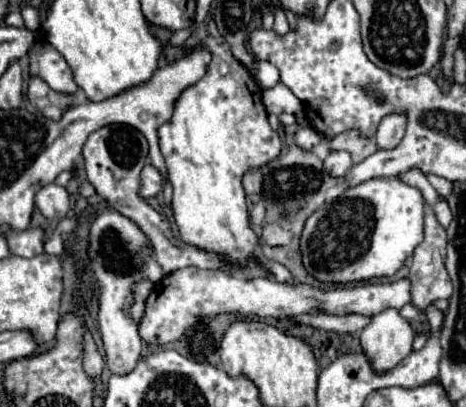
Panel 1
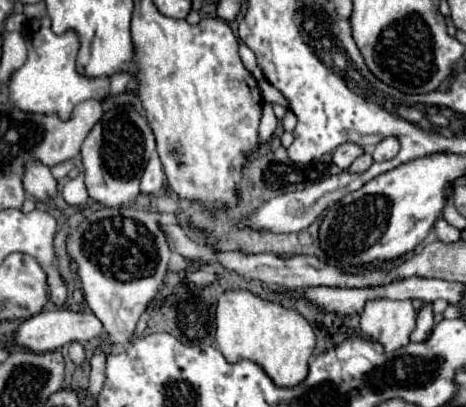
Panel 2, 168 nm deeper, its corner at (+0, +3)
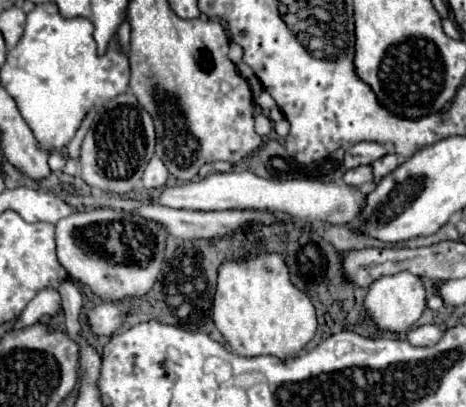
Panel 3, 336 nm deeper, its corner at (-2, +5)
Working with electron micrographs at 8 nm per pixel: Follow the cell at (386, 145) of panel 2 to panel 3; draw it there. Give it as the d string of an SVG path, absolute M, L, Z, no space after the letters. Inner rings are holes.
M390 152L390 154L386 154L386 156L378 158L378 160L374 160L374 162L372 162L372 168L374 168L374 178L376 178L376 182L378 182L382 176L390 174L396 166L398 166L398 158L396 158L394 152Z

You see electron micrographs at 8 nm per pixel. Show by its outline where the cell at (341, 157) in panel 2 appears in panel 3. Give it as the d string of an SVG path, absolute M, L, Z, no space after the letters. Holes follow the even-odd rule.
M356 142L346 148L344 154L344 166L346 168L356 168L360 164L372 164L374 160L382 158L388 150L378 144L378 142Z

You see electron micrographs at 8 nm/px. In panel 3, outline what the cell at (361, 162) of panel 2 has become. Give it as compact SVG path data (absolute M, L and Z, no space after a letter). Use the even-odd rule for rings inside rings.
M356 166L352 170L348 170L344 174L344 182L350 184L350 186L360 186L364 182L370 182L374 176L372 176L372 166Z

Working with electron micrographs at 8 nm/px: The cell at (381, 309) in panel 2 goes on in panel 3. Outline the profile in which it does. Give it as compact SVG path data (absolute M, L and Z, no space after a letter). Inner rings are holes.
M400 272L394 276L382 276L370 284L368 294L364 298L364 310L372 318L372 322L380 330L388 332L404 332L410 330L426 308L426 290L422 280L410 272Z

